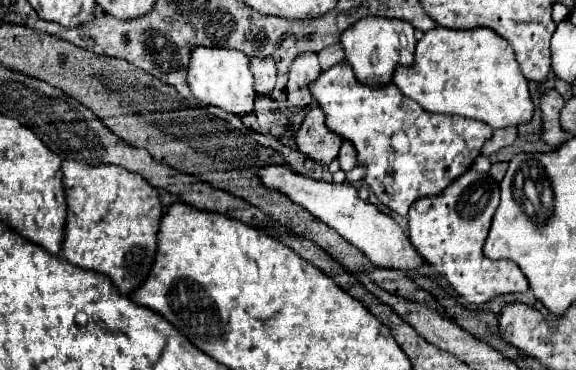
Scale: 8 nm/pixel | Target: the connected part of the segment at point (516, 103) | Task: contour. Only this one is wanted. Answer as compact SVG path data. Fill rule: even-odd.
M436 26L418 40L414 66L398 66L392 82L424 110L458 114L488 122L492 128L518 126L532 118L528 82L522 76L514 50L494 30L448 30Z

